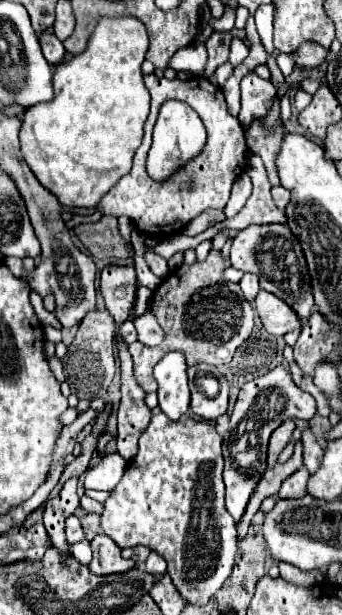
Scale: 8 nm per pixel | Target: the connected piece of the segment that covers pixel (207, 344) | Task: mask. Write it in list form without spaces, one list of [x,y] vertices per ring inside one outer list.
[[[210,250],[204,262],[194,262],[192,266],[182,264],[180,268],[172,270],[154,290],[150,310],[154,312],[166,338],[154,348],[146,348],[140,342],[128,344],[128,352],[134,360],[134,378],[146,392],[156,392],[158,386],[152,376],[152,368],[166,352],[184,352],[190,366],[196,366],[200,362],[226,366],[232,360],[236,348],[252,334],[254,310],[250,302],[242,296],[238,284],[224,282],[222,272],[228,266],[230,262],[222,258],[220,252]]]

